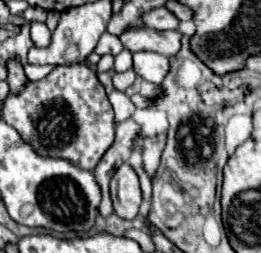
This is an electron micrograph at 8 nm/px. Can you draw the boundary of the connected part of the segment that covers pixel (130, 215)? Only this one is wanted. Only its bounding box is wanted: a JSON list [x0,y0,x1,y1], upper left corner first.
[110,163,142,219]

